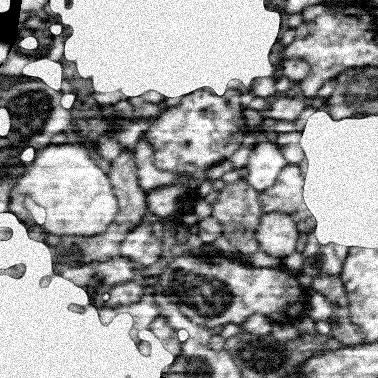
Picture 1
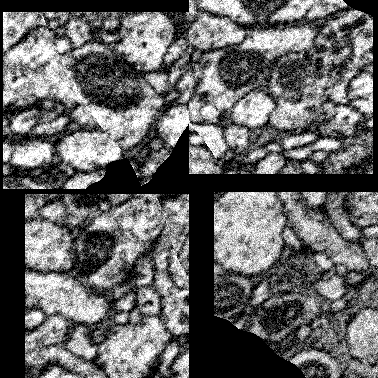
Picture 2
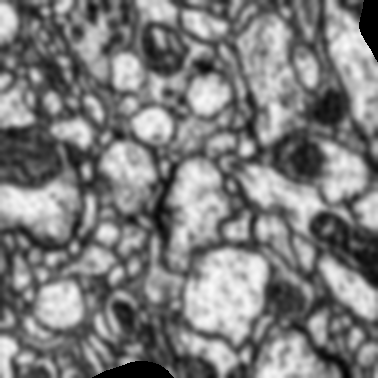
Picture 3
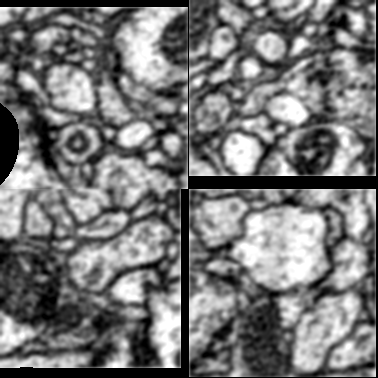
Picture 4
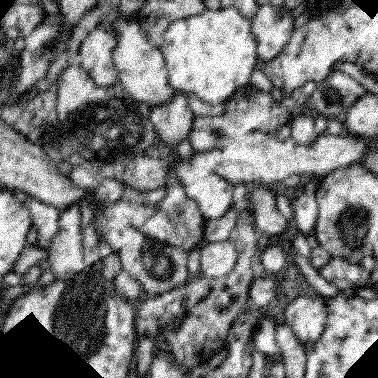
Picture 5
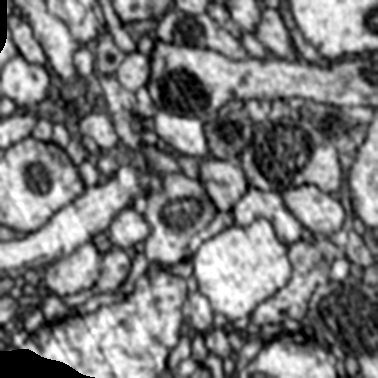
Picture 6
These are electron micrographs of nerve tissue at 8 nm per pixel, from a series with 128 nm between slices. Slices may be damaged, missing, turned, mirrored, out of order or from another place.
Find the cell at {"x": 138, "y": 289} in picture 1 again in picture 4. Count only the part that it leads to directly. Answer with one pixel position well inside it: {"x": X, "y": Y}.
{"x": 288, "y": 307}

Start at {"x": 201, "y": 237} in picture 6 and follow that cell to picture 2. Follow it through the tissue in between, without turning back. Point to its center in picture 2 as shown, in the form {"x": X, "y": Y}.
{"x": 78, "y": 342}

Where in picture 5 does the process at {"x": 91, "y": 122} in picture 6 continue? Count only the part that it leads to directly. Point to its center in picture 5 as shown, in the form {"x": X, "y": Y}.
{"x": 262, "y": 204}

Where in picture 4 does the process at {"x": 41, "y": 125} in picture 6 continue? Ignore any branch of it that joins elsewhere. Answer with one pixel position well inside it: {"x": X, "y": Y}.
{"x": 224, "y": 42}

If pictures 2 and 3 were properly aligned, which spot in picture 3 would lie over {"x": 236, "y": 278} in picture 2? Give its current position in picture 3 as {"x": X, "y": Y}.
{"x": 200, "y": 345}

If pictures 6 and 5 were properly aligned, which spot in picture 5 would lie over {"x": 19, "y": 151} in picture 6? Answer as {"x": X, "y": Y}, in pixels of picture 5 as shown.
{"x": 358, "y": 248}

